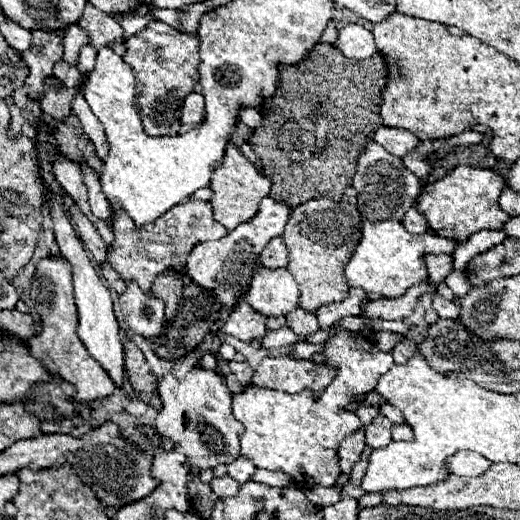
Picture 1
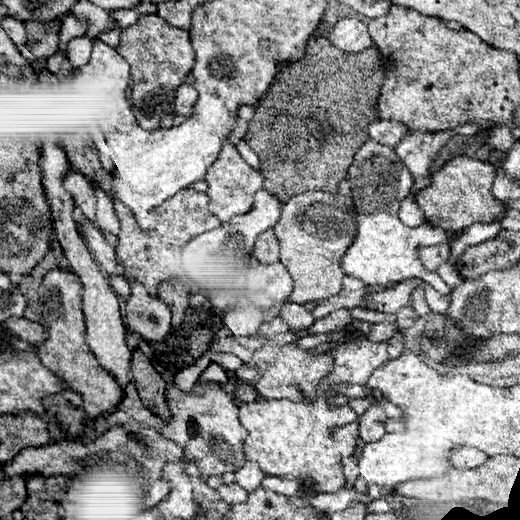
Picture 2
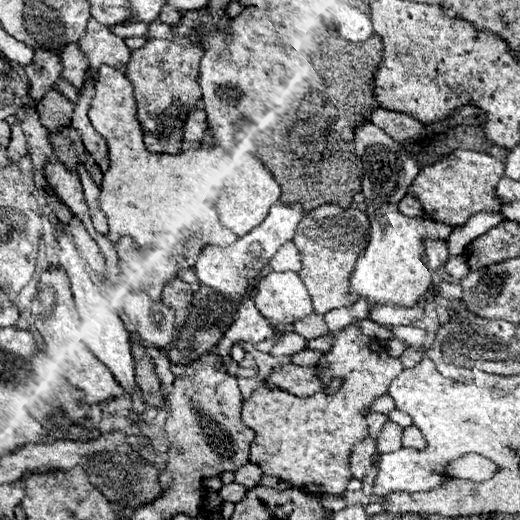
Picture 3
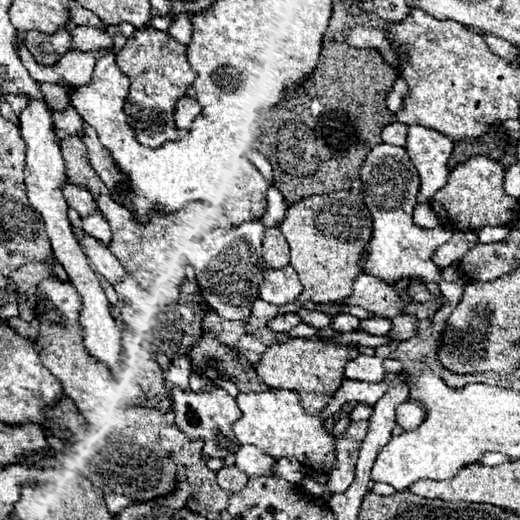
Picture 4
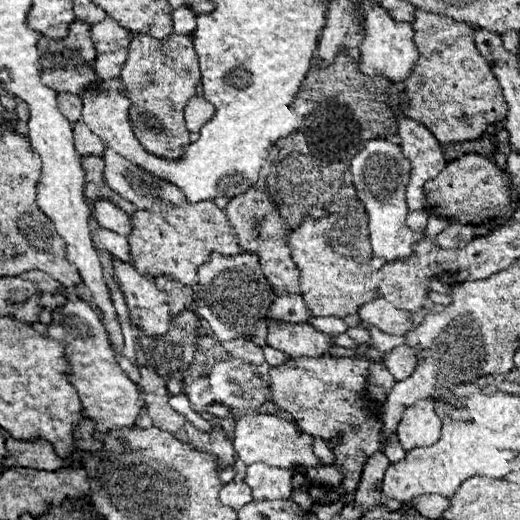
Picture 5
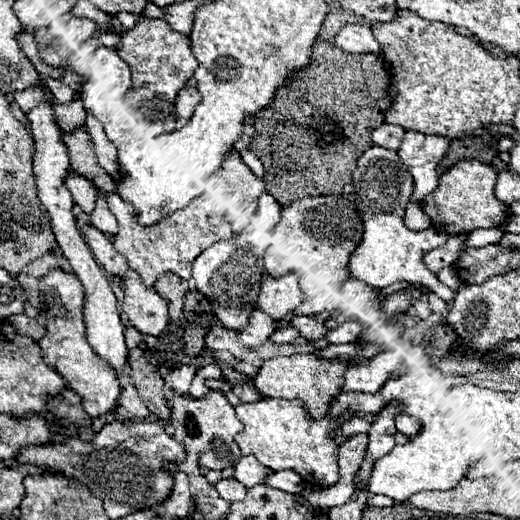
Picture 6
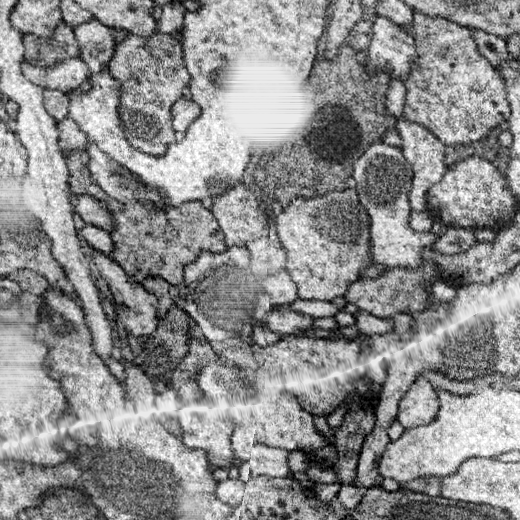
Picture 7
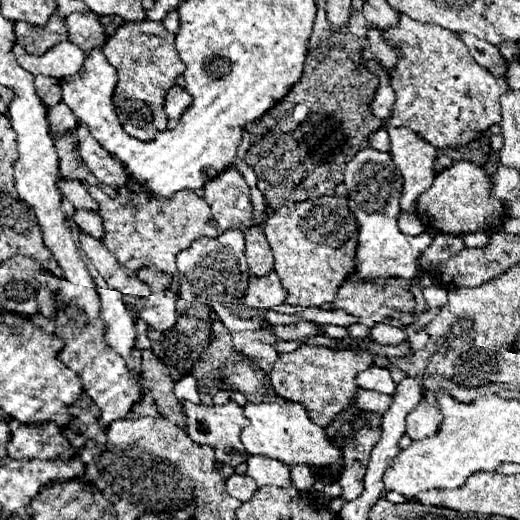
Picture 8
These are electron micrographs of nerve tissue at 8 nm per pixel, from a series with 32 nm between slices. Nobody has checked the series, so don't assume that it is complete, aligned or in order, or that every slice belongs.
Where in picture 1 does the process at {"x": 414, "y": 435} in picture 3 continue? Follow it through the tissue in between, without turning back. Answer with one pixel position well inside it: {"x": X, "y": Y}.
{"x": 400, "y": 432}

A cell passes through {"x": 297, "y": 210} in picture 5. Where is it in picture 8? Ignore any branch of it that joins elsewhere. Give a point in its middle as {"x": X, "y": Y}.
{"x": 300, "y": 150}

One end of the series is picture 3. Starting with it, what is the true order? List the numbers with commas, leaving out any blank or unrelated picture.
3, 1, 2, 6, 4, 8, 7, 5

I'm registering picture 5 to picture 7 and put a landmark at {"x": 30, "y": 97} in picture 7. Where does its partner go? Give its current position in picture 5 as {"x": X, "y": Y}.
{"x": 43, "y": 98}

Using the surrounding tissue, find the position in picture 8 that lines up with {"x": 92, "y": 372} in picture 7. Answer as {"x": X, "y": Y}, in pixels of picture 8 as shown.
{"x": 111, "y": 364}

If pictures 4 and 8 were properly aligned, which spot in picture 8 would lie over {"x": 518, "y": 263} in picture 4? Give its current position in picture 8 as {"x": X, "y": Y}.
{"x": 502, "y": 268}

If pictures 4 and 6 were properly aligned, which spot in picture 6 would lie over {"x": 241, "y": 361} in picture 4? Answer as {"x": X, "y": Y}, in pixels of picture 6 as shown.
{"x": 242, "y": 372}

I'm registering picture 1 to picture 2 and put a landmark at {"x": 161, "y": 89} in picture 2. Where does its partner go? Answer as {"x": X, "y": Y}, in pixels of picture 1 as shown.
{"x": 167, "y": 97}

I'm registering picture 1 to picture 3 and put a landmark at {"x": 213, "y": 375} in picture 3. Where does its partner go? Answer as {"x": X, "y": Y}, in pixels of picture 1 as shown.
{"x": 203, "y": 370}

